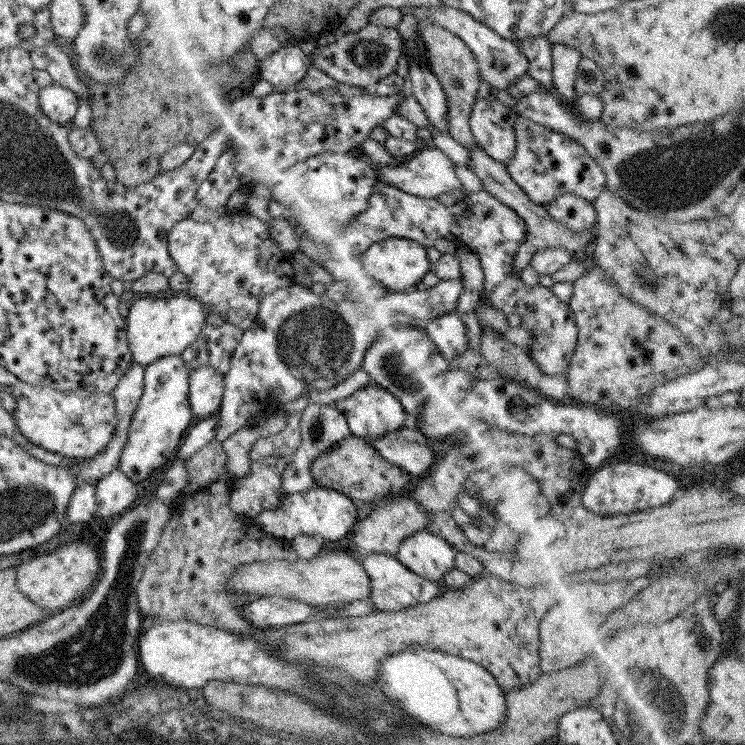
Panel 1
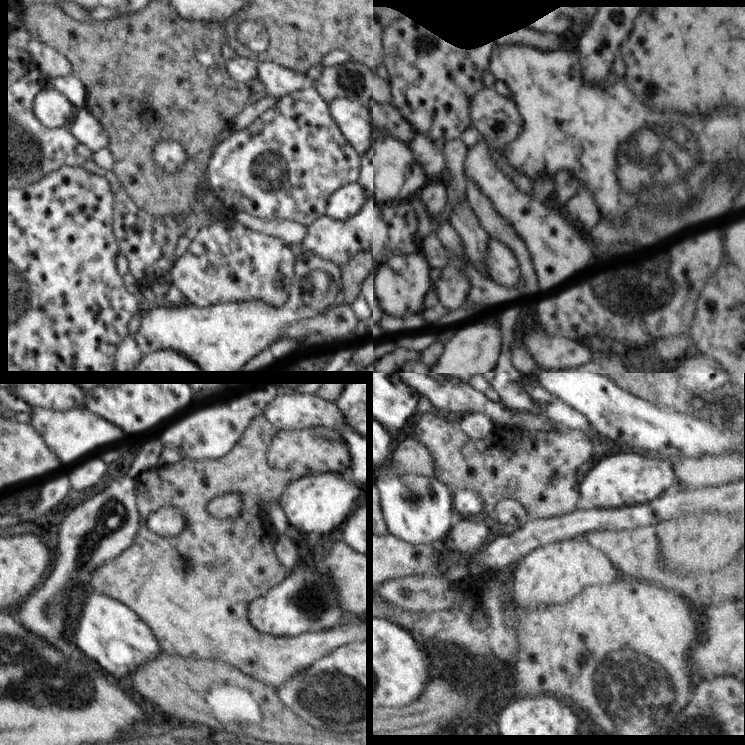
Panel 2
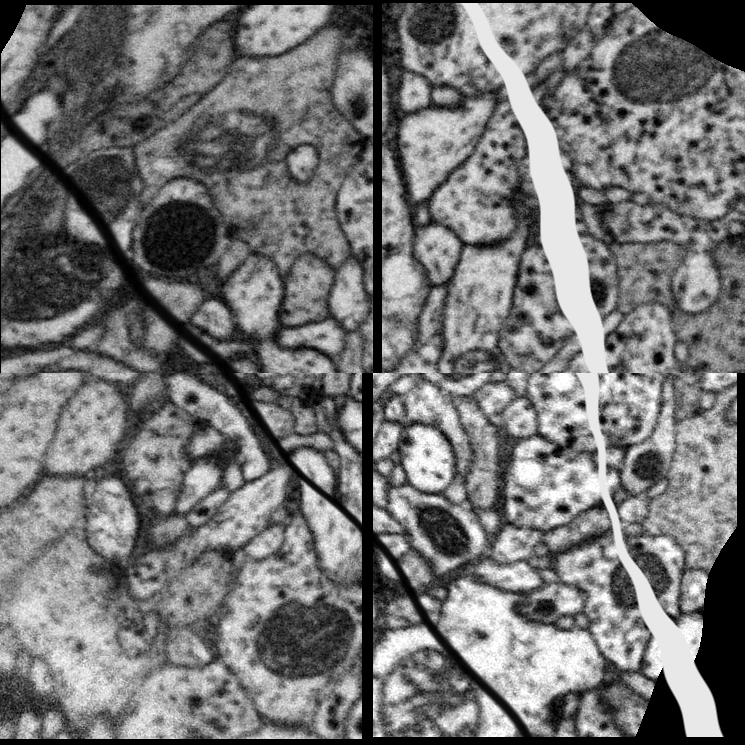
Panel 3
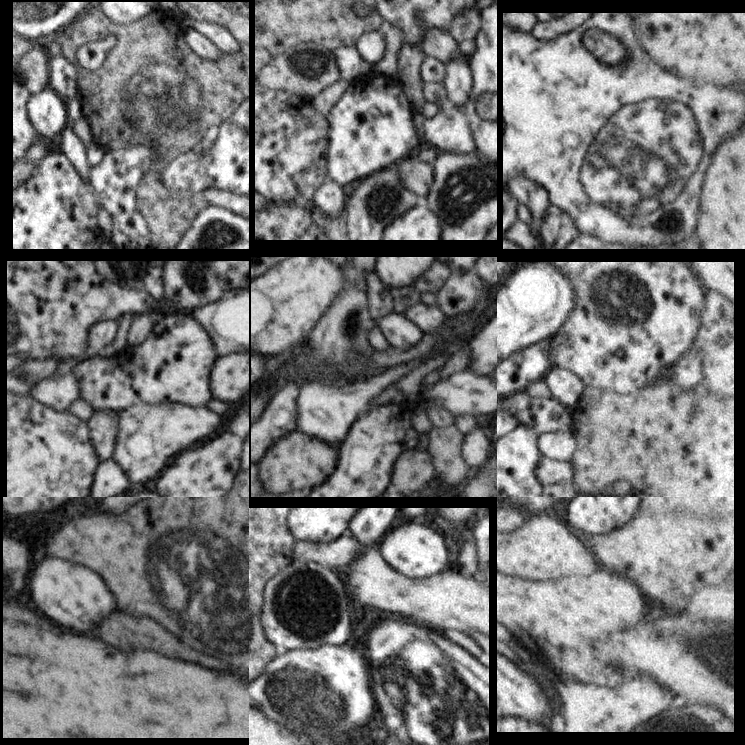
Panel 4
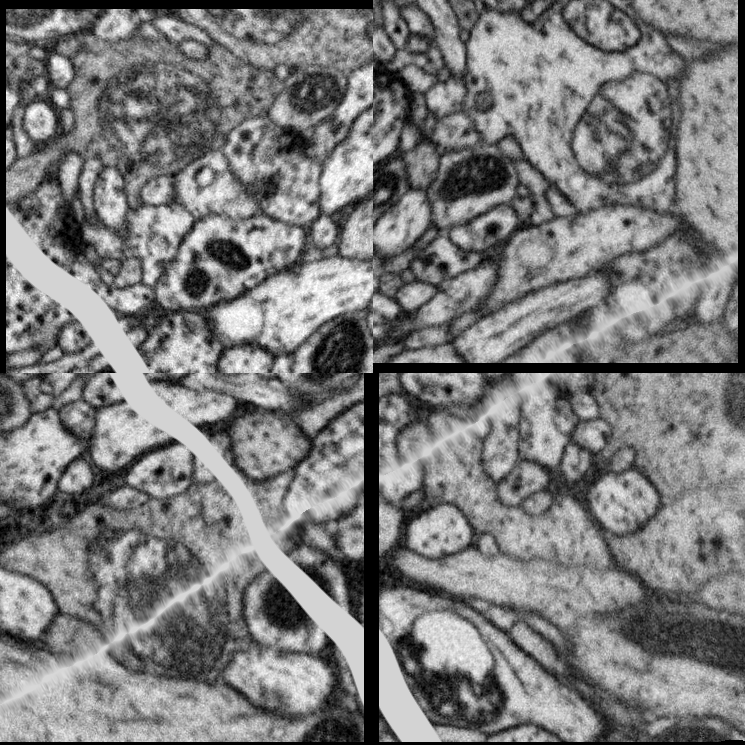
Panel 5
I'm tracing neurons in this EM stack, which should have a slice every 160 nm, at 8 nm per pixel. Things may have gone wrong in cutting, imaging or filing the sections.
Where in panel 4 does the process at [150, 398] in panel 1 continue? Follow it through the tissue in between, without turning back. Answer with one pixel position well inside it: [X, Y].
[173, 367]

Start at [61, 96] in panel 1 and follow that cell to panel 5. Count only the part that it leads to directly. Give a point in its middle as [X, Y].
[41, 122]

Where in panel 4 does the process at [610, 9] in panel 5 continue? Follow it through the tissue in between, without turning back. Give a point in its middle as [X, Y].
[609, 50]

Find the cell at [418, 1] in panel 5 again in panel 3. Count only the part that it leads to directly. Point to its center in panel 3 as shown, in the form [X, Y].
[517, 577]

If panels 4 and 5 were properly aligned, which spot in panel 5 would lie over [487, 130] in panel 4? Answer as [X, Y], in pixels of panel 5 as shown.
[486, 123]

